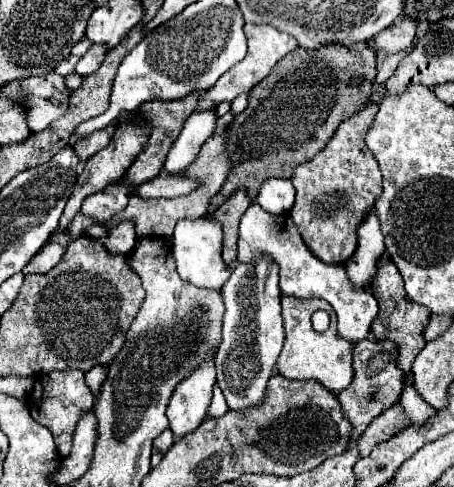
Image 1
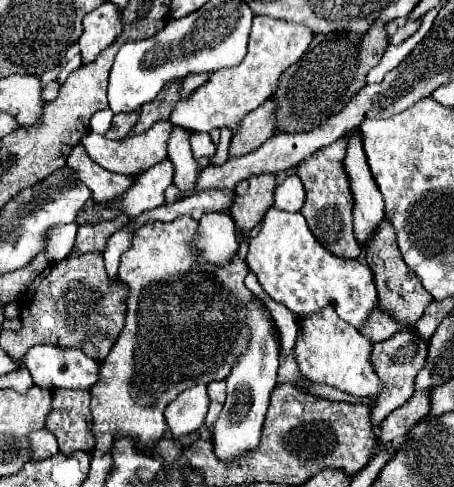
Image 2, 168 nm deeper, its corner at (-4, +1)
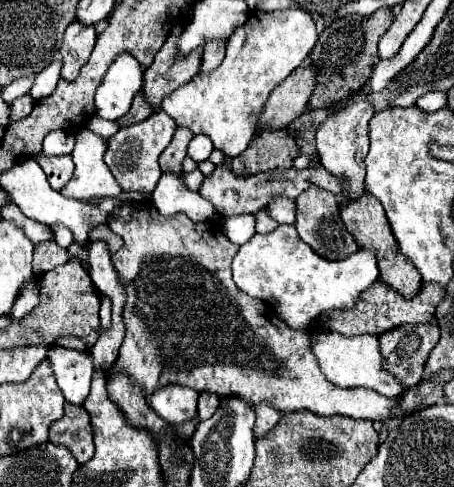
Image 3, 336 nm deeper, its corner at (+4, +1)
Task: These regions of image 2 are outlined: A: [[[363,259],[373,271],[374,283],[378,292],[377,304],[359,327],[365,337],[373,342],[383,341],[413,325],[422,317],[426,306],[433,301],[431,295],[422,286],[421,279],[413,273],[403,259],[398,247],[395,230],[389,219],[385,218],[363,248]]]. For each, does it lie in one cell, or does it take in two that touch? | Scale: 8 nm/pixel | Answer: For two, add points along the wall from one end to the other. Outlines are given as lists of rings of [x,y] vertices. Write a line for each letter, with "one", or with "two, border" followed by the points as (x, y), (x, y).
A: two, border (379, 303), (385, 311), (406, 328)

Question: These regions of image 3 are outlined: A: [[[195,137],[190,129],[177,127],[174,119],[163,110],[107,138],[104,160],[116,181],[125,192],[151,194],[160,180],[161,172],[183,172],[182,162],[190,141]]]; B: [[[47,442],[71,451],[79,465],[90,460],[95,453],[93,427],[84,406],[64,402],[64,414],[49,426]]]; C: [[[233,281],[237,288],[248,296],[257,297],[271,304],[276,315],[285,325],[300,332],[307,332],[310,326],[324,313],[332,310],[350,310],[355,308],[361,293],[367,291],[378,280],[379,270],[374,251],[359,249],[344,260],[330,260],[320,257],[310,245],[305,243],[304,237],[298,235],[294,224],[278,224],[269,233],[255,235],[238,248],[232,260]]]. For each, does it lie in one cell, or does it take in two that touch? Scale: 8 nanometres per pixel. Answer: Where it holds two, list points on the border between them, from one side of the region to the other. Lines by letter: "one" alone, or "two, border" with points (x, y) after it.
A: two, border (177, 127), (169, 143), (158, 156), (158, 165), (161, 171)
B: one
C: one

